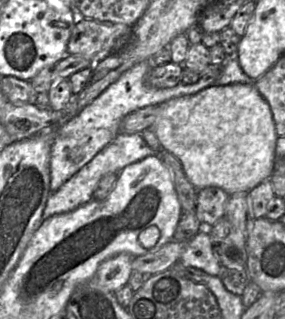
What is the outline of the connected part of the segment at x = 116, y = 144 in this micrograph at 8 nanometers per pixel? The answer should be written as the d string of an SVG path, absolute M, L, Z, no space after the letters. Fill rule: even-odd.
M119 132L91 161L67 180L57 191L49 195L43 211L43 220L53 215L73 211L91 201L93 199L93 193L103 176L110 173L118 174L127 165L157 154L158 153L145 142L141 134L125 134Z

